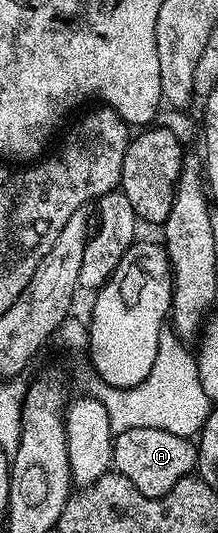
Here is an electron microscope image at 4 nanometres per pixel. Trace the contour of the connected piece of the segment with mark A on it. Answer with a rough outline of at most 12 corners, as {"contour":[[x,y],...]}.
{"contour":[[165,429],[115,435],[113,467],[161,497],[197,467],[188,436]]}

